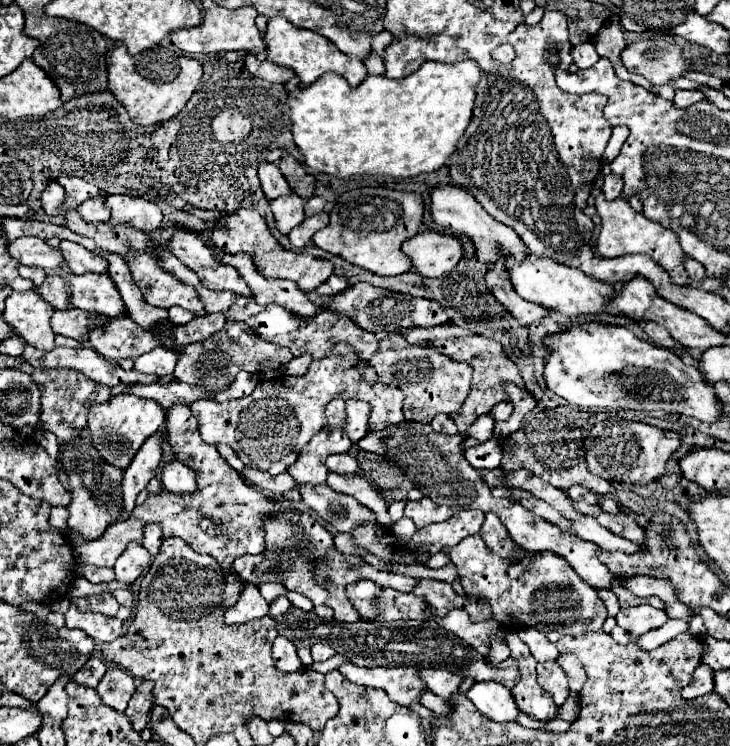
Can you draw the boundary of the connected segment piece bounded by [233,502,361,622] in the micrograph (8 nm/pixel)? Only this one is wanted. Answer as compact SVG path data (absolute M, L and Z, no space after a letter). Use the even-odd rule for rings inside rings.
M303 502L297 504L285 504L287 514L285 516L275 516L275 518L265 518L263 520L263 532L265 532L265 550L257 556L239 556L233 564L235 574L253 586L265 584L265 582L281 582L287 590L291 592L299 592L303 596L307 596L315 606L325 604L333 610L335 620L339 622L355 622L361 620L359 614L355 612L355 608L349 604L347 596L345 596L345 588L335 586L329 578L319 584L317 582L317 572L315 564L319 560L323 560L327 548L333 546L333 536L329 534L329 530L315 520L315 516L311 512L307 512L309 508ZM273 568L279 568L281 572L273 572Z

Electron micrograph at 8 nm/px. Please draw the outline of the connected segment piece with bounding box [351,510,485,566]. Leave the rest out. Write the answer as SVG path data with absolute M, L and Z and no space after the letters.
M457 510L449 520L439 522L439 524L431 524L431 526L421 528L421 530L415 530L415 534L411 538L407 538L407 540L401 540L391 530L383 530L379 534L377 526L371 524L371 522L363 522L363 524L355 526L355 530L351 532L351 536L353 536L357 548L361 548L361 550L365 550L365 552L369 552L373 556L377 556L385 564L405 564L405 566L415 564L415 562L417 564L427 564L427 560L433 554L459 544L467 536L477 534L479 528L481 528L481 524L483 524L483 520L485 520L485 516L479 510Z

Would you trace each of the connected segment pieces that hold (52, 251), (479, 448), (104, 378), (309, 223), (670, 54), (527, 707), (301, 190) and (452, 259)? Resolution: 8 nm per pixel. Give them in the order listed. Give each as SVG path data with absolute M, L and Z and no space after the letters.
M27 236L19 238L7 244L9 256L13 256L19 264L27 266L39 266L43 270L55 270L63 266L63 256L57 248L49 248L45 240Z
M491 438L491 440L483 442L483 444L469 446L469 448L465 448L465 458L477 470L499 468L501 466L501 458L503 458L501 442L497 438Z
M27 344L23 358L31 366L37 366L37 368L75 368L83 372L87 378L99 384L107 384L107 386L117 386L119 382L155 384L159 380L153 374L141 374L137 370L123 370L117 362L105 360L91 348L55 348L51 352L39 352L37 348L31 348Z
M319 212L319 214L315 214L315 216L311 216L311 218L305 218L305 222L299 224L297 228L293 228L291 234L289 234L289 240L291 240L293 248L303 248L303 246L307 246L307 244L311 242L313 234L315 234L317 230L325 228L327 224L329 224L329 214L327 214L327 212Z
M641 40L629 44L621 62L629 72L645 76L653 86L665 86L689 70L679 46L665 40Z
M507 632L505 642L511 648L511 656L515 660L519 660L519 670L521 670L519 682L511 688L517 708L523 714L529 714L533 720L543 720L543 722L553 720L557 714L557 706L551 700L551 696L547 692L543 692L543 688L539 688L539 684L535 680L535 664L537 662L531 656L527 644L521 642L517 632Z
M285 154L281 158L281 170L295 194L299 194L305 200L309 200L313 196L315 178L307 172L307 168L303 164L297 162L297 158L293 158L291 154Z
M425 230L403 242L403 252L411 258L413 268L421 276L443 276L451 272L463 258L463 244L457 236Z

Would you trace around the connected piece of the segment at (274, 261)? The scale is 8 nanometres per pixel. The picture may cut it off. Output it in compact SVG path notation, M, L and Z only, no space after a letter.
M239 210L233 212L229 216L223 216L219 222L213 224L213 228L207 234L201 234L203 240L207 244L213 244L219 250L225 252L251 252L255 256L255 264L259 268L259 272L267 278L287 278L297 282L297 286L303 292L313 292L317 290L323 282L327 282L327 278L333 274L333 264L329 260L319 260L311 254L295 254L285 250L275 236L271 234L271 230L267 228L267 222L263 220L263 216L255 210Z

